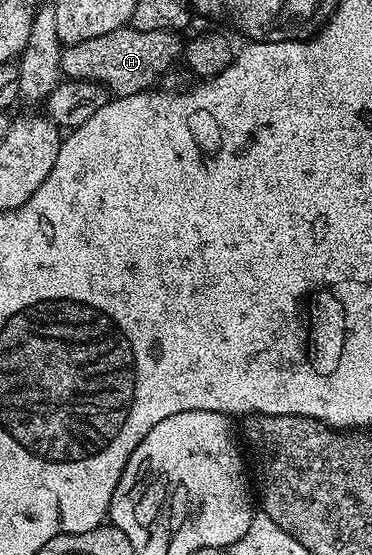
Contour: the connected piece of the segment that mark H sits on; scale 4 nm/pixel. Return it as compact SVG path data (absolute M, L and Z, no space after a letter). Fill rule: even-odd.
M131 25L114 29L114 33L102 33L102 37L90 37L90 41L78 41L67 44L60 53L60 70L69 80L85 79L91 83L100 83L113 96L133 95L157 86L156 83L175 63L182 59L182 39L174 31L143 31Z

